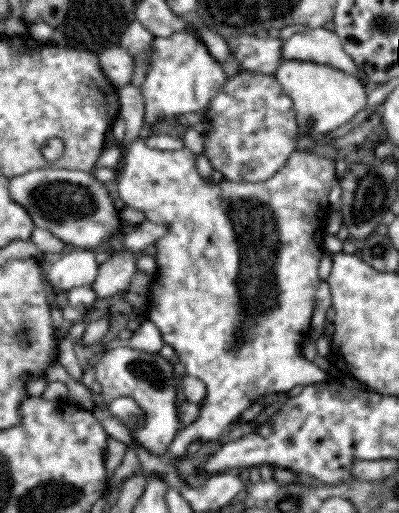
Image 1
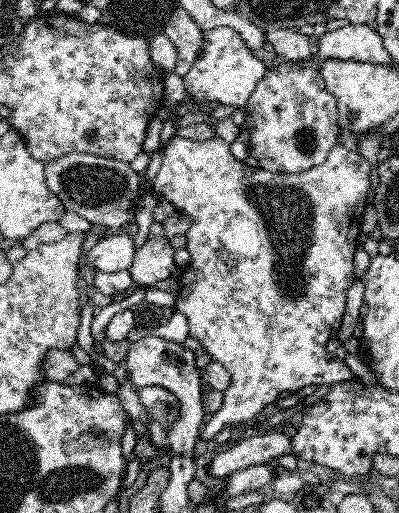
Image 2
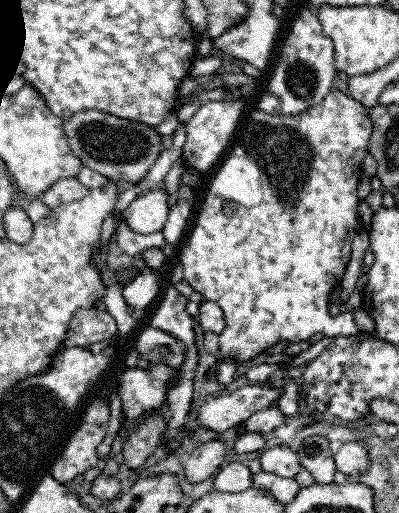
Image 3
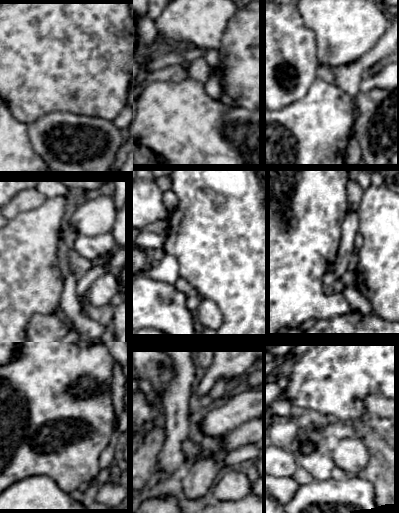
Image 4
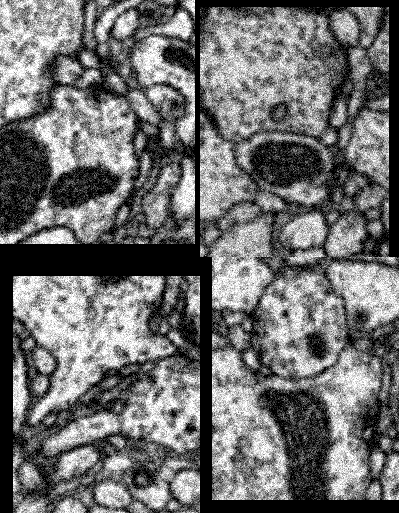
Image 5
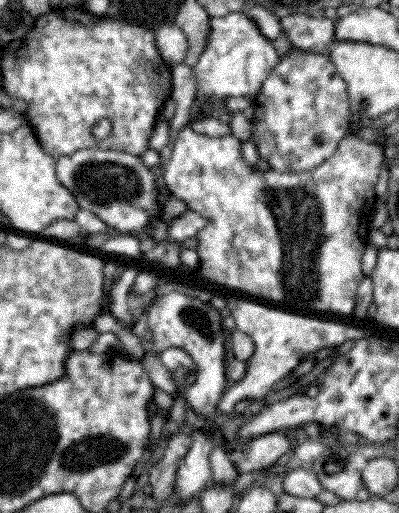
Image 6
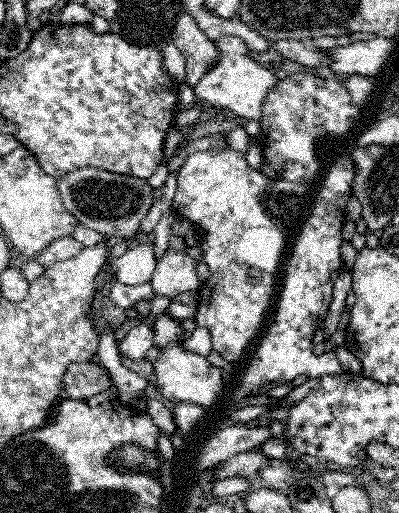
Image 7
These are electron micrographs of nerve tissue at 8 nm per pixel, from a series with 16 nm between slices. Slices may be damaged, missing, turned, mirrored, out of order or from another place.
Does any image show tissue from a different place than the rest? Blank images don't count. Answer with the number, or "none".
none

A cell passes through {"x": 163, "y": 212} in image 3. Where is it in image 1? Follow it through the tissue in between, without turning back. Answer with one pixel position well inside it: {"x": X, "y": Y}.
{"x": 76, "y": 269}

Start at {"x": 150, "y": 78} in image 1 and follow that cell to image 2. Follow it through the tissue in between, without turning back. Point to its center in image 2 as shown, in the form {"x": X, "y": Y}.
{"x": 226, "y": 73}

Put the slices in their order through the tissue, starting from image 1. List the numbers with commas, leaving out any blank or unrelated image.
1, 6, 5, 2, 4, 7, 3

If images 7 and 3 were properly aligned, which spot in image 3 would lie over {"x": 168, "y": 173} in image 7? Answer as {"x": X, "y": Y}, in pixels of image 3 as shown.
{"x": 178, "y": 120}

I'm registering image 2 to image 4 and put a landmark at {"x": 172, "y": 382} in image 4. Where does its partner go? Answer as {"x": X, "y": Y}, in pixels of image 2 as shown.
{"x": 179, "y": 423}

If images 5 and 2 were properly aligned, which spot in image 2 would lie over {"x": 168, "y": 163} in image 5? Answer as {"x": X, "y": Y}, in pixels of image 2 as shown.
{"x": 157, "y": 465}

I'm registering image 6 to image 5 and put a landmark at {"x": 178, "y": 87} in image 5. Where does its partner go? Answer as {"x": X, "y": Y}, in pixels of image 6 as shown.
{"x": 193, "y": 353}

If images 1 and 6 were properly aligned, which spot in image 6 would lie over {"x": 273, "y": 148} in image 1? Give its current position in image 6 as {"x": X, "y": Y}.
{"x": 322, "y": 134}

